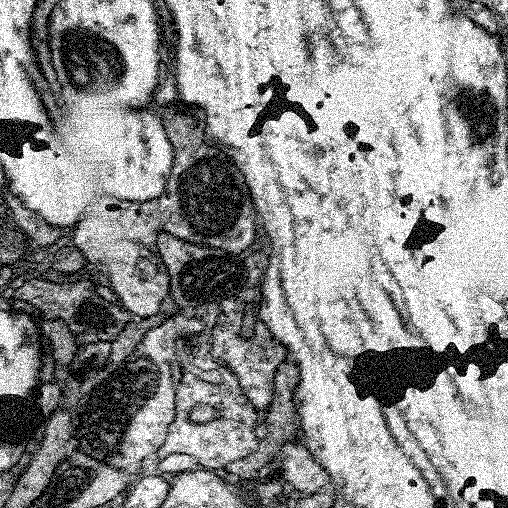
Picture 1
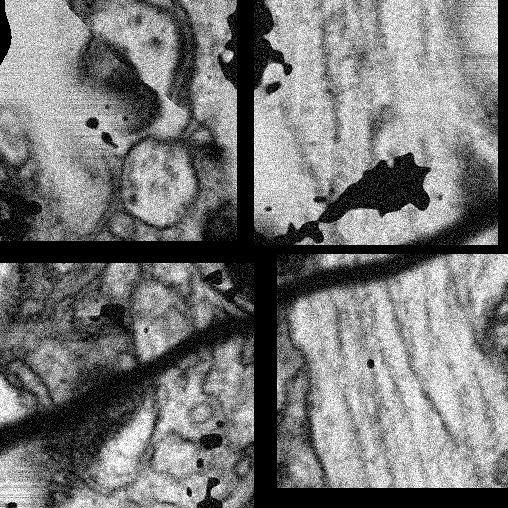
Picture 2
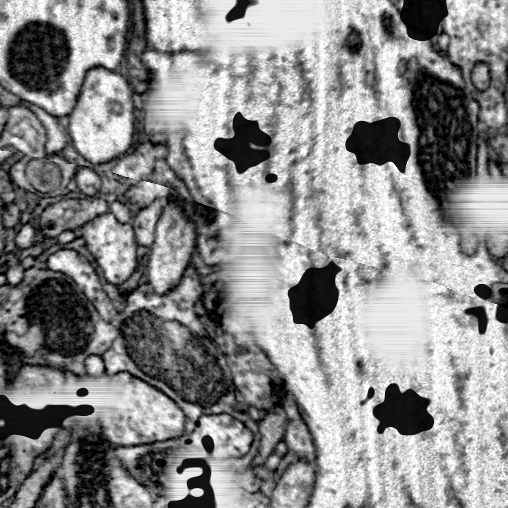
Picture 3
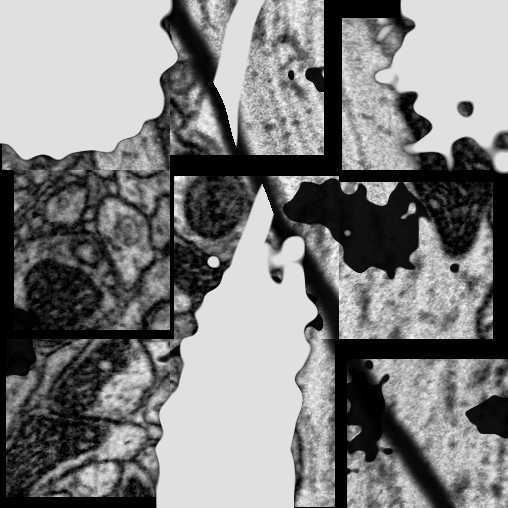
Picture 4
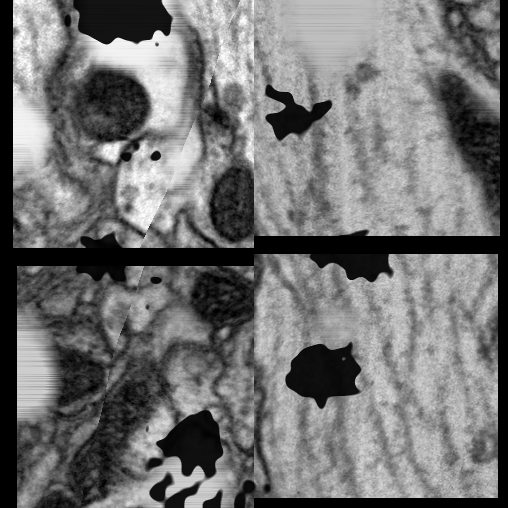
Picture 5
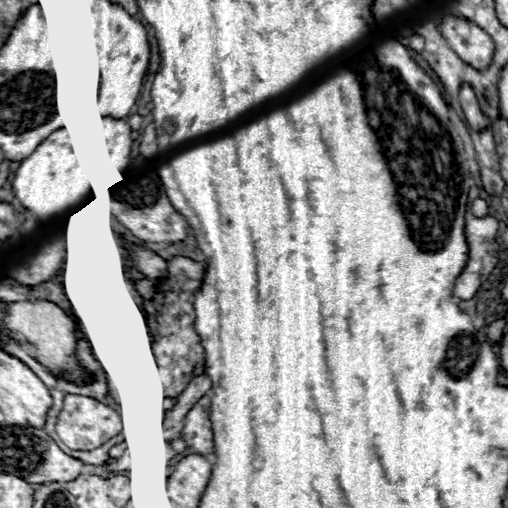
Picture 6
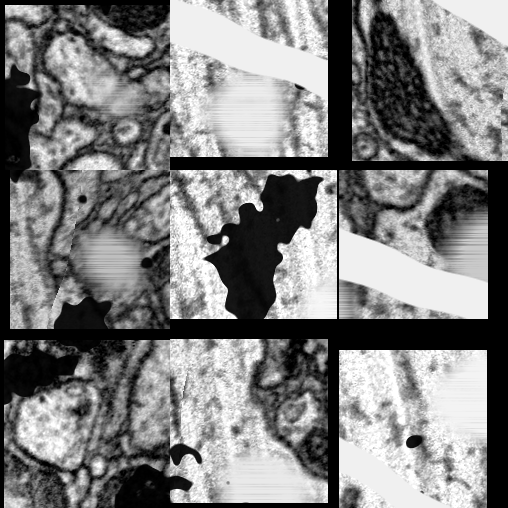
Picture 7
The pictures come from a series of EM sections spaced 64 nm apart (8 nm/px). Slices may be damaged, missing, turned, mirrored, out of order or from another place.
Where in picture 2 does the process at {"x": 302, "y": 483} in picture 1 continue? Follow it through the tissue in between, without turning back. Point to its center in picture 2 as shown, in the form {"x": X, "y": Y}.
{"x": 303, "y": 467}

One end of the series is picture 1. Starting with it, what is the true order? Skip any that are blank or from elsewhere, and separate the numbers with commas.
1, 2, 5, 4, 6, 7, 3

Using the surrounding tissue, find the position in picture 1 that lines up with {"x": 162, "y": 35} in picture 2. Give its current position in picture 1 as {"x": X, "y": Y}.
{"x": 138, "y": 10}

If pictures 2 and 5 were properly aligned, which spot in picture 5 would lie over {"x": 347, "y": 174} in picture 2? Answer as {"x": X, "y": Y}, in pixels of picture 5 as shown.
{"x": 327, "y": 145}

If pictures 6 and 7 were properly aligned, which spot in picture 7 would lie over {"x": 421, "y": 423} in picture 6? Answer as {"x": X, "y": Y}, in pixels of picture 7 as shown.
{"x": 187, "y": 310}

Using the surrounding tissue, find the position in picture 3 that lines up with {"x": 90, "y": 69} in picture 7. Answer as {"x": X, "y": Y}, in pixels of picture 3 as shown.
{"x": 107, "y": 247}

